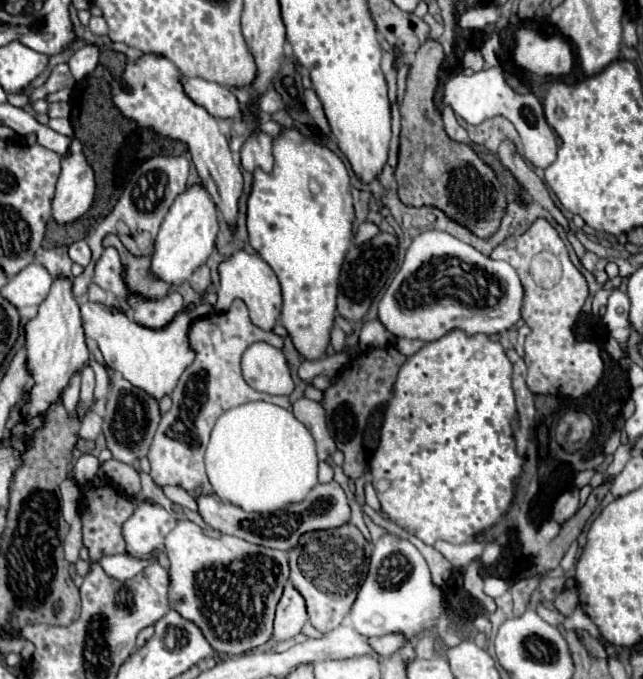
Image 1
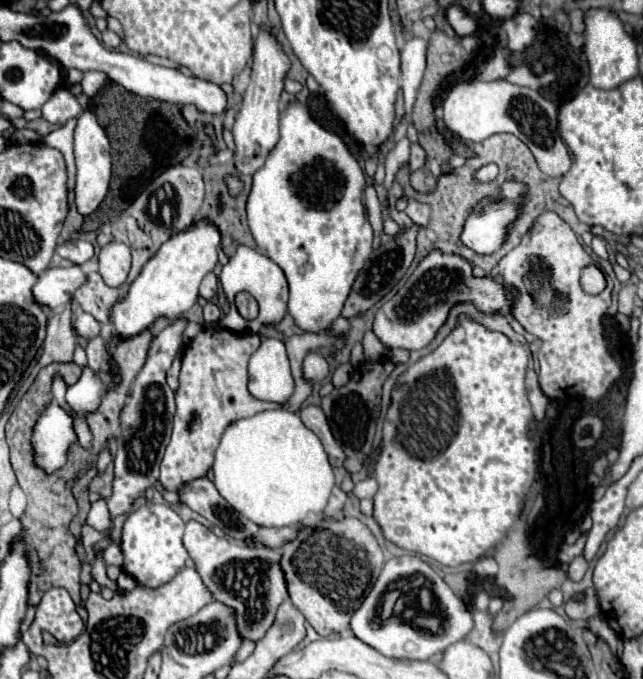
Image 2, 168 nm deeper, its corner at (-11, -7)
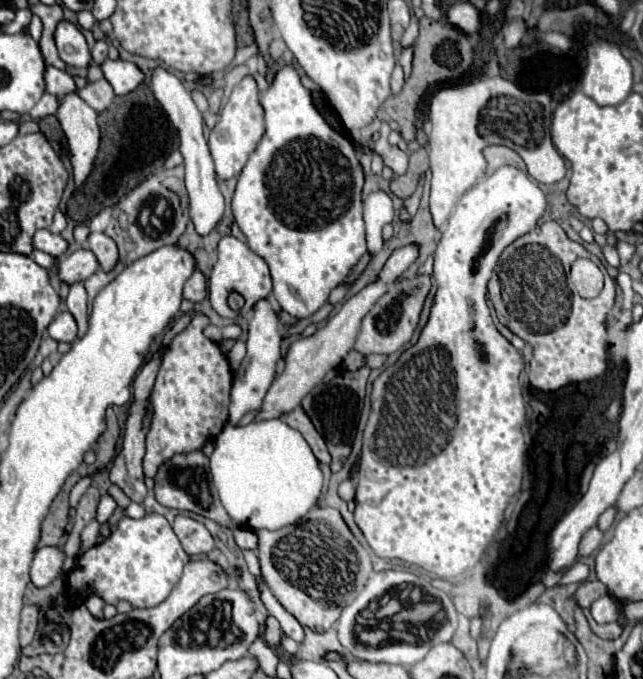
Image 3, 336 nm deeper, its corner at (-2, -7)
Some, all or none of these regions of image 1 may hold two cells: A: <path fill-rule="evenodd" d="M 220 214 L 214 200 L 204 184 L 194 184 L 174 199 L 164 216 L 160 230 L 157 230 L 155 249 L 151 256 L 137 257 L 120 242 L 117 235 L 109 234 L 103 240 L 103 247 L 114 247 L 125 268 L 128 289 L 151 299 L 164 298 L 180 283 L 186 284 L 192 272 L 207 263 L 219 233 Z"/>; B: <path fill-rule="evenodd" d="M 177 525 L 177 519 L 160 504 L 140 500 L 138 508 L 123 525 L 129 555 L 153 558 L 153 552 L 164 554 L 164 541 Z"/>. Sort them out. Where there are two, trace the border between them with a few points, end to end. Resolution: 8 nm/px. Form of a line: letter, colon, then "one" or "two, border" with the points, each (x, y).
A: two, border (151, 256), (150, 270), (174, 287)
B: one

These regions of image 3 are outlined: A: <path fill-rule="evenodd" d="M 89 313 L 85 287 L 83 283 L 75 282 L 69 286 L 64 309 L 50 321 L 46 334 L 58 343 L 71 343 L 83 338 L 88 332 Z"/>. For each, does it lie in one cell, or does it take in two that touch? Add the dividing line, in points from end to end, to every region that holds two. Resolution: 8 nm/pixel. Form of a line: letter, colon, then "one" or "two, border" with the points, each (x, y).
A: two, border (64, 308), (67, 309), (76, 322), (77, 338)

